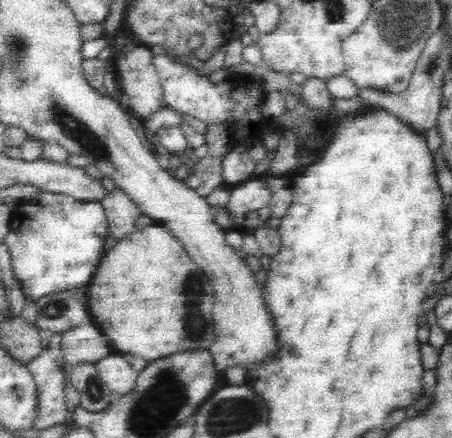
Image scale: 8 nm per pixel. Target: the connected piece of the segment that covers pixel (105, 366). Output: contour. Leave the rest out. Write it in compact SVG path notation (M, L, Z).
M112 353L95 362L102 383L116 396L130 392L137 381L138 373L122 354Z

